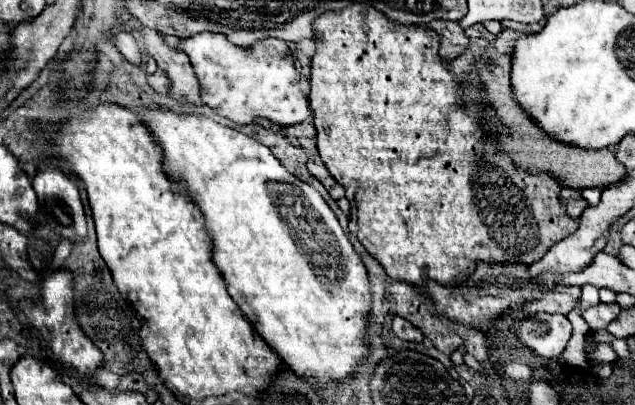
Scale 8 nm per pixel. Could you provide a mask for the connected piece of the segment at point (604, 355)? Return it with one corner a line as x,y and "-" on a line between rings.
597,344
597,348
593,350
591,358
593,358
593,366
599,366
599,364
613,362
617,358
617,354
613,352
613,348
609,344

